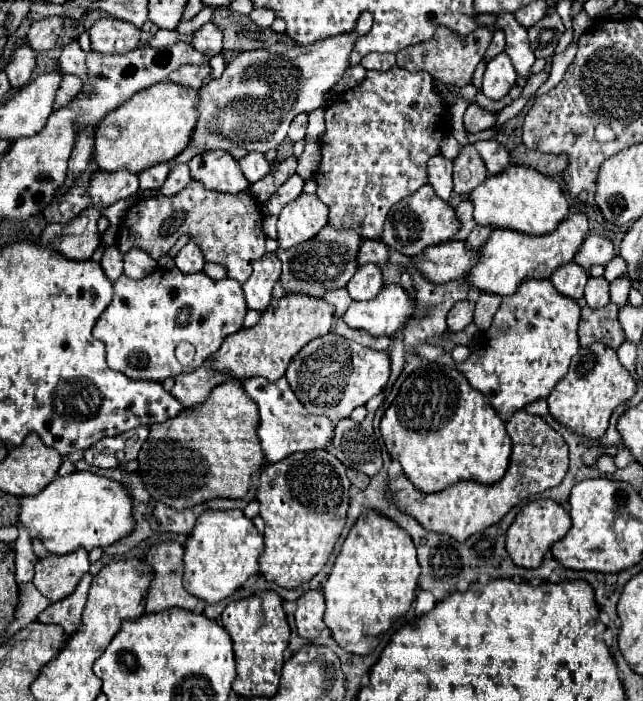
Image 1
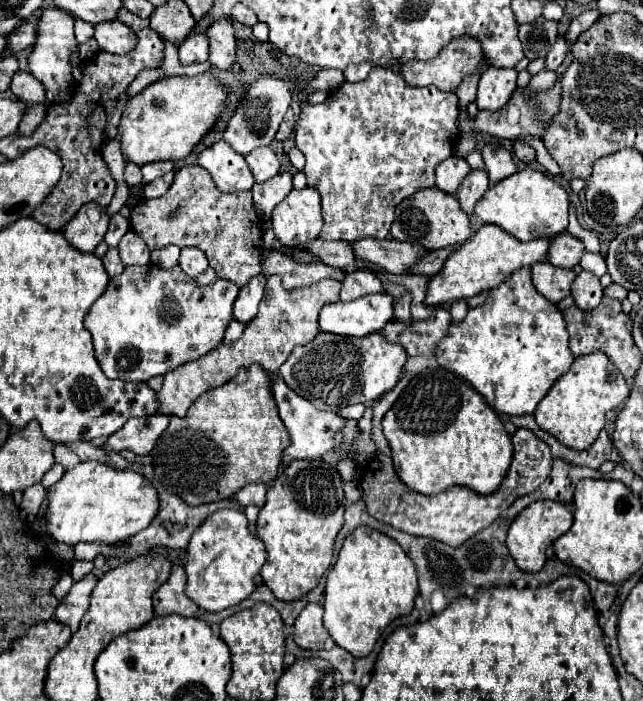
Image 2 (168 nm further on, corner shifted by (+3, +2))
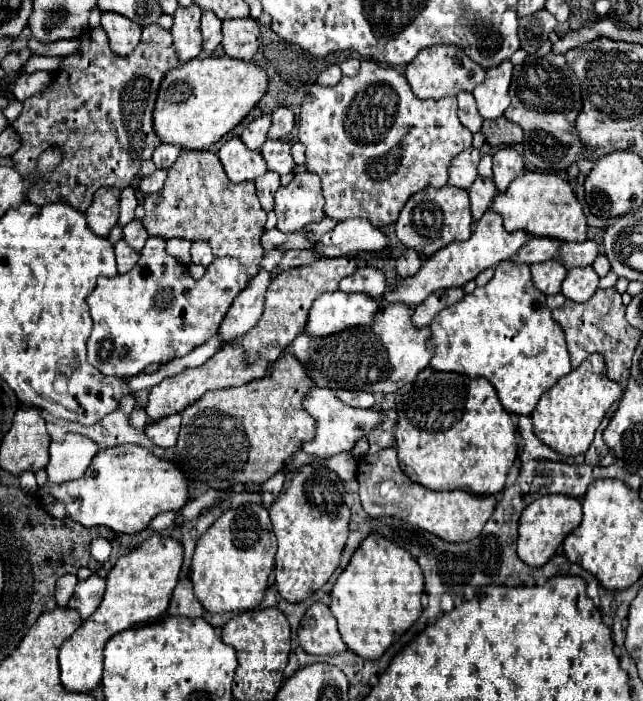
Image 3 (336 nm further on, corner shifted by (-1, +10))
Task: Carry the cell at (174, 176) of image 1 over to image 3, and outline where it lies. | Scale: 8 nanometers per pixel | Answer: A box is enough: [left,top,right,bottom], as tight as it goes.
[139,170,167,194]

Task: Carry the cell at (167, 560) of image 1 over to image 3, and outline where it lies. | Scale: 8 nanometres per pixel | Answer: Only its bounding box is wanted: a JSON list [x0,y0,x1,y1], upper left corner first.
[169,580,203,618]

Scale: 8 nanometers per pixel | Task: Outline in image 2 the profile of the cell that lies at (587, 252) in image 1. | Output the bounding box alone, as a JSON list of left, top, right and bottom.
[547,232,585,268]

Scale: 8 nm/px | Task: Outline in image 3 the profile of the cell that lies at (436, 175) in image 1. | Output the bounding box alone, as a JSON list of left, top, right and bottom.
[449,148,481,190]

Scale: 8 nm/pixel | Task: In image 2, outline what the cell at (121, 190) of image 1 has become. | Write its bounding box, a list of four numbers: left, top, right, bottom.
[123,164,141,188]

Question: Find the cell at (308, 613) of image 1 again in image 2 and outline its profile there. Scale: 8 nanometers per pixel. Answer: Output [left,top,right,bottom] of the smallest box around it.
[295,602,331,650]

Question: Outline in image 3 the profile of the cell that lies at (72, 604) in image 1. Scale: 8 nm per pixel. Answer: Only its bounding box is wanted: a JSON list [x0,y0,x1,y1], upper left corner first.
[67,574,105,620]

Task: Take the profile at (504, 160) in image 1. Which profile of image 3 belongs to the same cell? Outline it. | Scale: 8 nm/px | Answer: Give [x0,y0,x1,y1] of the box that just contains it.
[493,148,525,192]

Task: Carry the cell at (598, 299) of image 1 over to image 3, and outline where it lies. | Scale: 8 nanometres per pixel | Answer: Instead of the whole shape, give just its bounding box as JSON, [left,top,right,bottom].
[561,266,599,302]

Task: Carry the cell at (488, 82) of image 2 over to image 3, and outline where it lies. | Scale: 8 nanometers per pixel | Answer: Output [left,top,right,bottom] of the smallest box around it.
[473,60,513,120]

